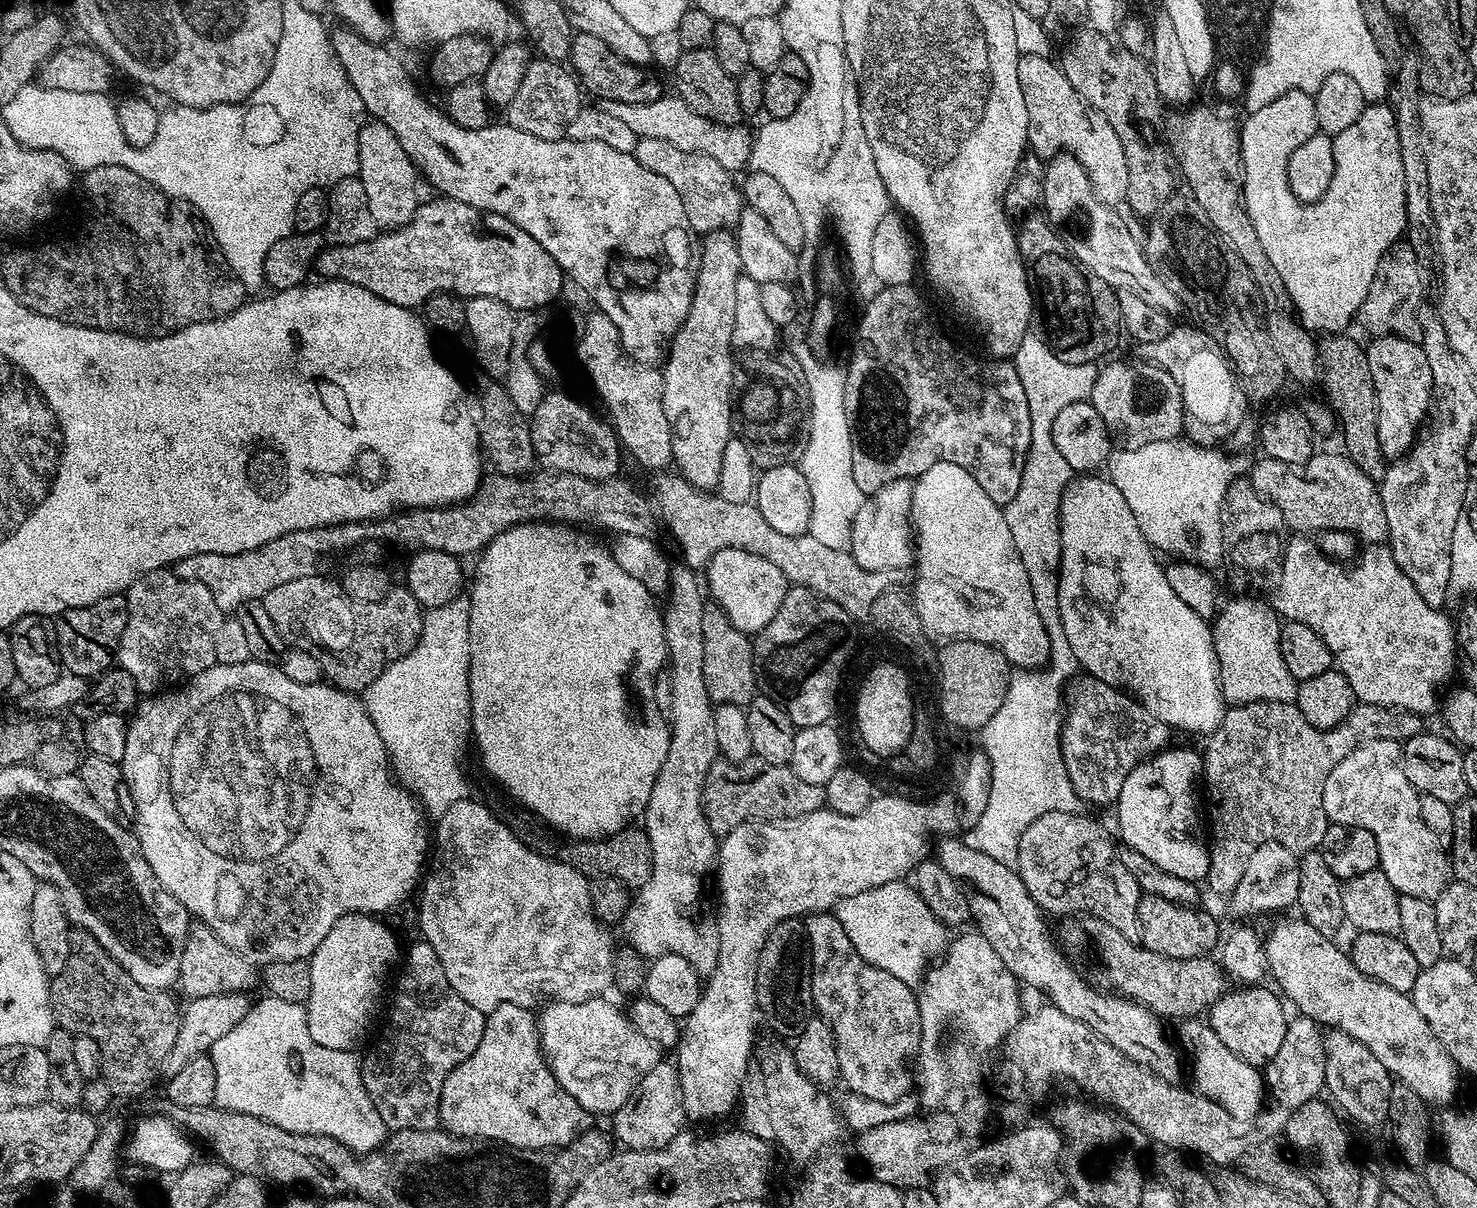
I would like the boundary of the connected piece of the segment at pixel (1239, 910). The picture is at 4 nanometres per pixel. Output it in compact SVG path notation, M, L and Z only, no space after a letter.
M1271 840L1264 843L1250 856L1249 865L1242 874L1238 886L1228 894L1226 916L1234 924L1242 922L1248 916L1266 914L1282 910L1299 901L1301 865L1298 866L1297 855L1282 843Z

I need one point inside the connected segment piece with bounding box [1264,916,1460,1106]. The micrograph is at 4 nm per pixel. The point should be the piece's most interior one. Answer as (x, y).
(1323, 982)

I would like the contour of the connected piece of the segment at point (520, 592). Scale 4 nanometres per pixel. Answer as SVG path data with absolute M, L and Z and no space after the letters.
M529 522L529 523L527 523L527 524L515 524L515 525L514 525L514 527L512 527L512 528L508 528L508 529L507 529L507 530L505 530L505 532L500 532L500 533L498 533L498 535L496 535L496 537L495 537L495 538L493 538L493 539L492 539L492 541L491 541L491 542L489 542L489 543L488 543L488 545L487 545L487 546L485 546L485 548L484 548L484 549L482 549L482 551L481 551L481 552L480 552L480 553L479 553L479 556L478 556L478 559L480 559L480 561L478 561L478 562L477 562L477 564L476 564L476 577L474 577L474 578L473 578L473 580L472 580L472 577L471 577L471 580L470 580L470 592L471 592L471 588L472 588L472 596L471 596L471 595L470 595L470 607L469 607L469 610L468 610L468 629L469 629L469 630L470 630L470 654L471 654L471 655L472 655L472 657L471 657L471 658L470 658L470 666L469 666L469 667L468 667L468 693L470 693L470 695L472 695L472 731L471 731L471 735L472 735L472 736L473 736L473 737L474 737L474 744L477 744L477 746L478 746L478 747L480 747L480 760L481 760L481 762L482 762L482 763L484 763L484 768L485 768L485 770L486 770L486 771L488 771L488 772L489 772L489 774L490 774L490 775L492 775L492 776L493 776L493 778L494 778L494 779L496 779L496 780L497 780L497 782L498 782L498 783L500 783L500 784L501 784L501 786L502 786L502 787L504 787L504 788L505 788L505 790L506 790L506 791L508 791L508 792L509 792L509 794L510 794L510 795L512 795L512 796L513 796L513 798L514 798L514 799L516 799L516 800L517 800L517 802L518 802L518 803L520 803L520 804L525 804L525 806L526 806L526 807L528 807L528 808L529 808L529 810L530 810L530 811L532 811L532 812L537 812L537 814L538 814L538 815L540 815L540 816L541 816L541 818L542 818L542 819L544 819L544 820L545 820L545 822L546 822L546 823L548 823L548 824L549 824L549 826L550 826L550 827L552 827L552 828L557 828L557 830L558 830L558 831L560 831L560 832L565 832L565 834L566 834L566 835L565 835L565 837L568 837L568 838L571 838L571 839L574 839L574 840L598 840L598 839L601 839L601 838L603 838L603 837L606 837L606 836L613 836L613 835L614 835L614 834L615 834L615 833L616 833L616 832L621 832L621 830L623 830L623 828L626 828L626 827L629 827L629 825L631 825L631 824L632 824L632 823L633 823L633 821L635 821L635 820L632 820L632 819L634 819L634 818L635 818L635 816L636 816L636 819L637 819L637 817L639 817L639 816L640 816L640 815L641 815L641 813L643 813L643 811L644 811L644 809L645 809L645 808L647 808L647 806L648 806L648 799L649 799L649 798L650 798L650 790L654 790L654 782L655 782L655 781L656 781L656 779L657 779L657 778L658 778L658 770L659 770L659 769L660 769L660 767L661 767L661 766L662 766L662 762L666 762L666 754L667 754L667 753L668 753L668 751L669 751L669 750L670 750L670 738L671 738L671 737L672 737L672 734L671 734L671 731L670 731L670 724L669 724L669 721L668 721L668 720L667 720L667 719L666 719L666 716L665 716L665 713L664 713L664 716L663 716L663 714L662 714L662 713L660 713L660 712L659 712L659 710L658 710L658 709L656 709L656 704L655 704L655 702L654 702L654 701L652 701L652 695L654 695L654 694L655 694L655 692L656 692L656 688L655 688L655 686L654 686L654 685L652 685L652 675L654 675L654 674L655 674L655 672L656 672L656 671L658 671L658 670L659 670L659 668L660 668L660 667L662 667L662 666L663 666L663 664L664 664L664 667L665 667L665 664L666 664L666 661L667 661L667 660L668 660L668 647L667 647L667 646L666 646L666 638L665 638L665 637L664 637L664 633L665 633L665 631L666 631L666 620L665 620L665 617L664 617L664 616L663 616L663 615L662 615L662 612L661 612L661 609L660 609L660 612L659 612L659 610L658 610L658 609L656 609L656 604L655 604L655 602L654 602L654 601L652 601L652 600L655 600L655 599L654 599L654 596L653 596L653 593L651 593L651 592L649 592L649 591L648 591L648 588L647 588L647 587L646 587L646 586L642 586L642 582L638 582L638 578L634 578L634 577L633 577L633 576L631 576L631 575L630 575L630 574L626 574L626 570L622 570L622 566L618 566L618 562L617 562L617 561L616 561L616 559L614 559L614 557L613 557L613 556L612 556L612 553L611 553L611 551L608 551L608 550L606 550L606 548L603 548L603 546L602 546L602 545L600 545L600 544L599 544L599 542L598 542L598 541L596 541L596 540L591 540L591 538L590 538L590 537L588 537L588 536L579 536L579 534L578 534L578 533L576 533L576 532L579 532L579 531L576 531L576 530L573 530L573 529L572 529L572 528L571 528L571 527L568 527L568 526L557 526L557 525L556 525L556 524L555 524L555 523L552 523L552 522Z

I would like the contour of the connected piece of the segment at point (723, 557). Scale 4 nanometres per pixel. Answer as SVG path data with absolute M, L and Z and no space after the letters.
M723 548L715 552L708 560L706 575L706 592L710 600L712 595L711 603L724 611L737 633L761 632L770 618L778 614L778 606L782 606L782 598L786 598L790 587L789 580L778 566L745 548Z

